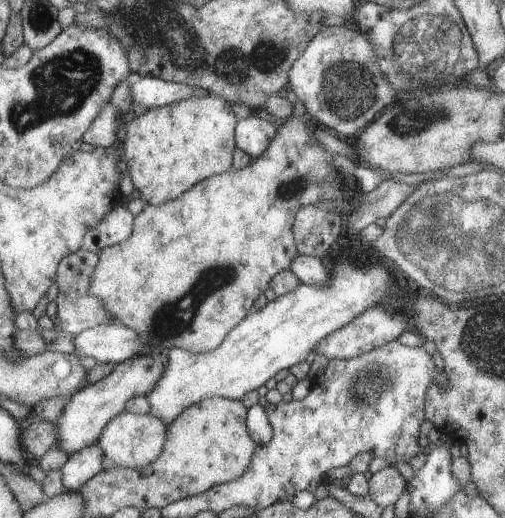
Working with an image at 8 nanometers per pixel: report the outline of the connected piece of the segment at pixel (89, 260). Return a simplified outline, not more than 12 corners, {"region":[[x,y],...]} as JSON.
{"region":[[79,249],[57,269],[60,329],[72,337],[110,322],[88,291],[97,252]]}

